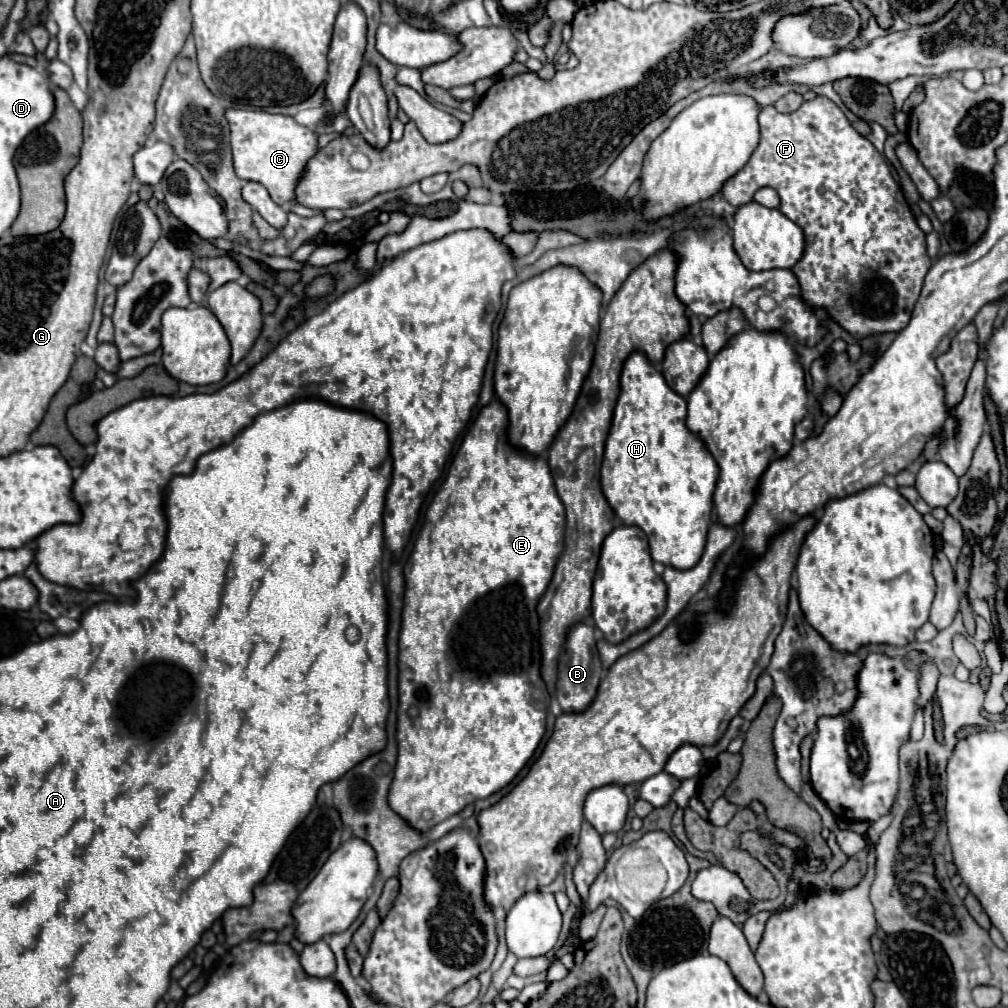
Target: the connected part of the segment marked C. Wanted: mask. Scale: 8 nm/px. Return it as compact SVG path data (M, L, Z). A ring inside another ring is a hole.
M227 109L225 119L231 131L233 167L241 179L261 183L277 205L289 205L295 199L295 185L307 165L317 153L315 135L299 125L293 117L273 115L267 111L245 111Z

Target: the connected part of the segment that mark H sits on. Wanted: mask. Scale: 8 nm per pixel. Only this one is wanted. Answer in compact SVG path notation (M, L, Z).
M691 339L667 347L663 375L643 353L631 353L623 365L621 393L601 465L603 495L621 523L645 531L653 561L681 571L695 567L703 553L719 475L719 467L703 441L685 425L687 401L683 397L693 391L707 367L707 351Z

